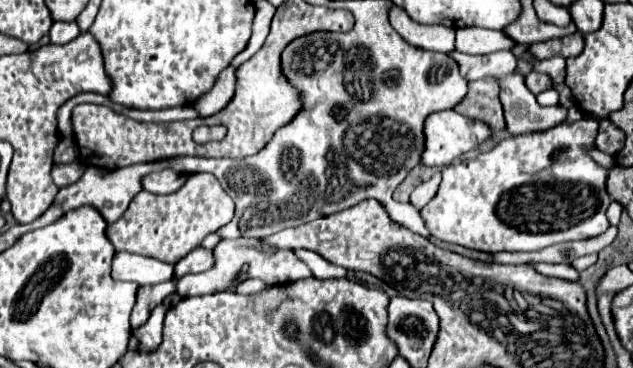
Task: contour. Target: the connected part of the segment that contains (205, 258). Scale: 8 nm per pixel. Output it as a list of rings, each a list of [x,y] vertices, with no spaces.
[[[202,247],[190,251],[184,259],[180,259],[176,263],[176,271],[174,271],[174,277],[178,275],[184,275],[184,273],[200,273],[200,271],[206,271],[212,267],[212,251],[206,251]]]

